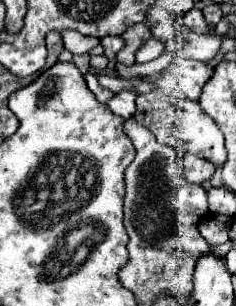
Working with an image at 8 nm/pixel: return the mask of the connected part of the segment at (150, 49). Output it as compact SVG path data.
M151 37L151 39L137 51L135 59L137 59L137 63L147 63L147 61L151 61L151 59L157 59L157 57L163 53L163 49L165 49L165 45L163 45L161 41L157 41L155 37Z

